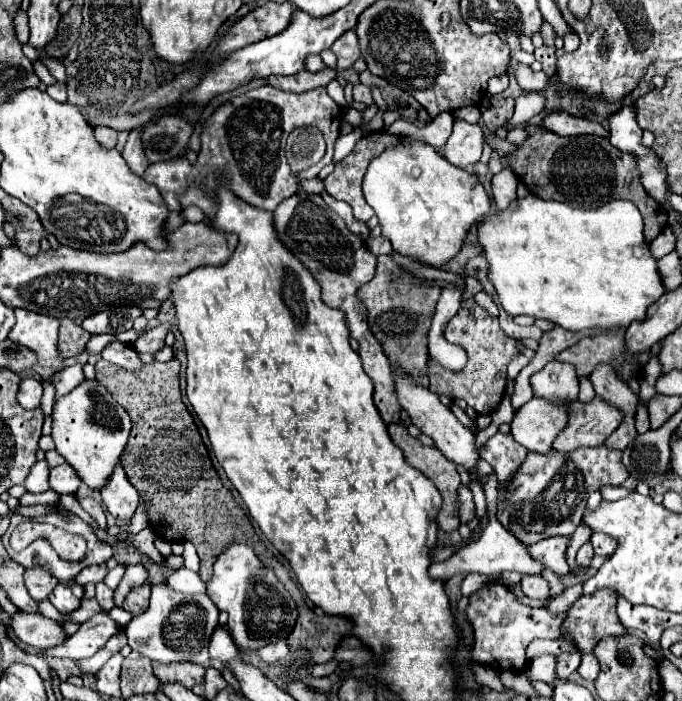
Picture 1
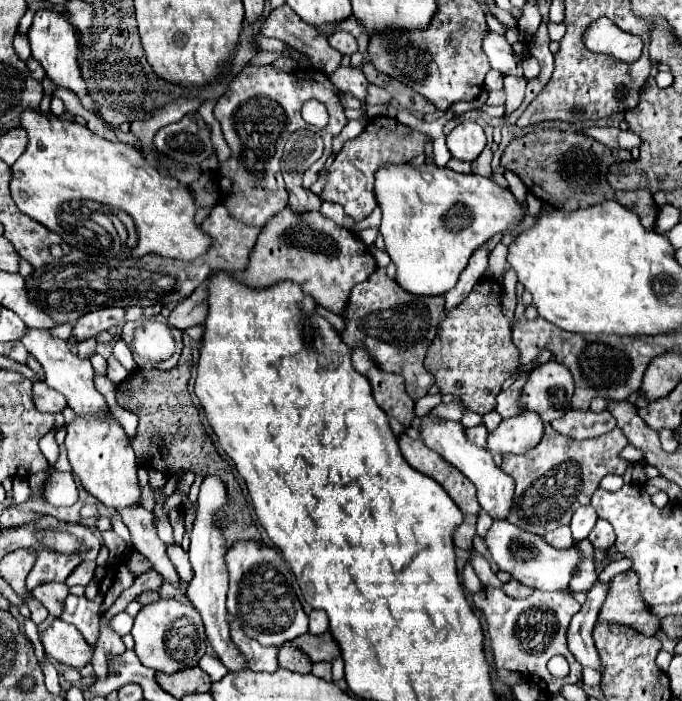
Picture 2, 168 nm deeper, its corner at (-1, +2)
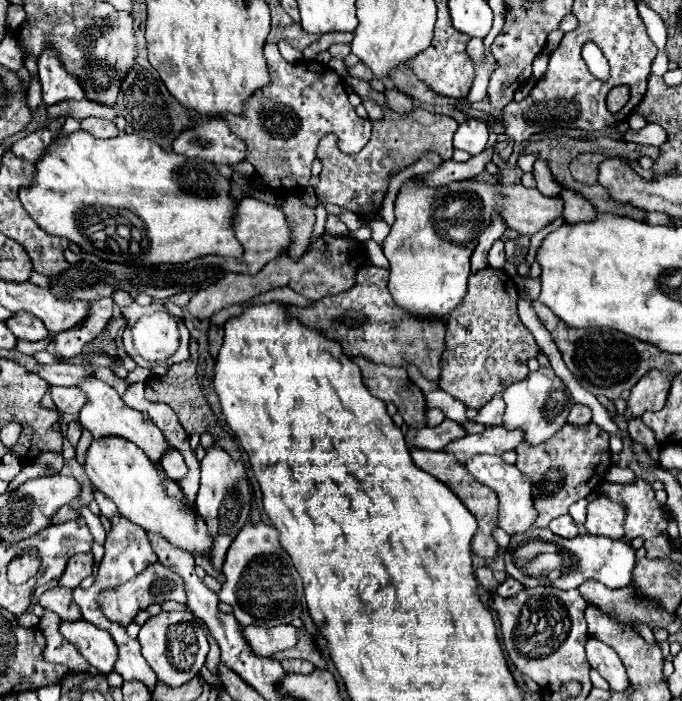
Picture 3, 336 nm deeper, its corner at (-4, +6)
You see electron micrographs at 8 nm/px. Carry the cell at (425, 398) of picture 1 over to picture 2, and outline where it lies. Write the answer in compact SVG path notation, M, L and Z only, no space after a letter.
M425 415L421 417L421 439L427 447L437 451L445 461L449 461L453 467L457 467L475 487L477 487L477 499L479 505L493 517L493 519L505 519L509 509L511 509L511 499L513 499L513 479L505 475L495 463L493 457L487 449L481 449L467 439L467 427L459 421L449 421L441 419L435 415Z

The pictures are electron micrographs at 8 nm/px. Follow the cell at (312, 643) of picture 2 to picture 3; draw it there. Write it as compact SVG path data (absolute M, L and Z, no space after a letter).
M276 625L276 627L242 627L244 639L252 647L254 655L270 657L278 651L290 649L296 645L296 627L292 625Z

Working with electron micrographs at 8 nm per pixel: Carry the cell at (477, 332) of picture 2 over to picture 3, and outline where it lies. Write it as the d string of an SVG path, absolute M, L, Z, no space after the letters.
M486 267L468 277L464 303L452 311L446 323L446 351L442 357L440 389L470 409L484 407L510 383L522 381L528 375L526 361L536 357L540 351L532 333L518 319L516 301L518 289L514 279L502 269Z

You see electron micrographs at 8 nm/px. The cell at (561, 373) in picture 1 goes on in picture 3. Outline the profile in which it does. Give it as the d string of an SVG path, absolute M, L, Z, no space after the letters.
M540 367L538 371L530 373L526 379L512 383L504 391L504 427L506 429L520 429L524 433L524 441L528 445L538 445L550 439L556 431L566 425L566 417L574 405L574 399L566 395L566 385L554 375L552 367Z

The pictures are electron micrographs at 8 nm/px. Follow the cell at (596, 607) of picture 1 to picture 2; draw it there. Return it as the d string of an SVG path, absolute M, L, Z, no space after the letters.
M633 571L619 573L609 581L609 595L601 605L599 621L635 627L643 635L655 635L659 629L659 621L649 613L649 607L639 595L637 575Z

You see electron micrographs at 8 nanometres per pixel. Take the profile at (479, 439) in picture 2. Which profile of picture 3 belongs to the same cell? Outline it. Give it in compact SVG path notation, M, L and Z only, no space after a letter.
M444 419L436 427L422 427L422 429L410 427L404 437L406 437L406 445L410 449L414 449L414 447L418 447L418 449L442 449L450 441L460 439L464 435L466 435L464 427L460 427L452 419Z

